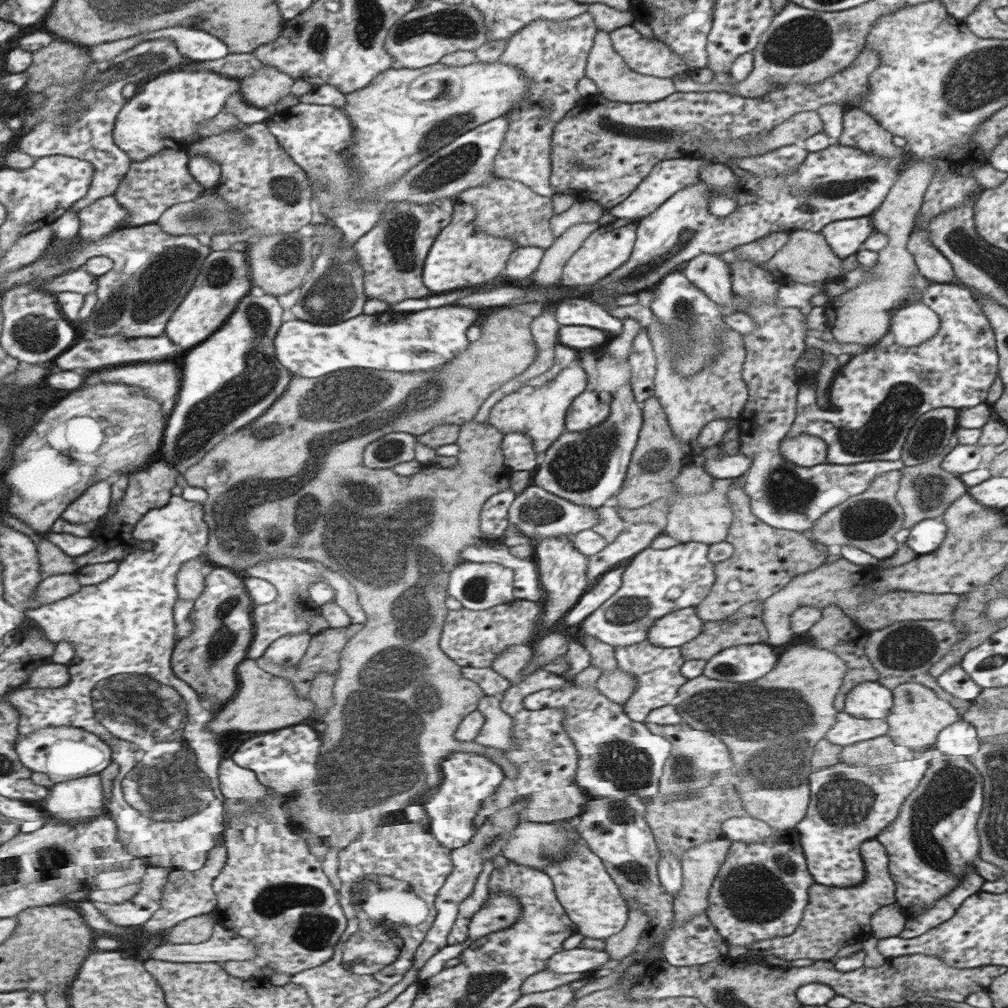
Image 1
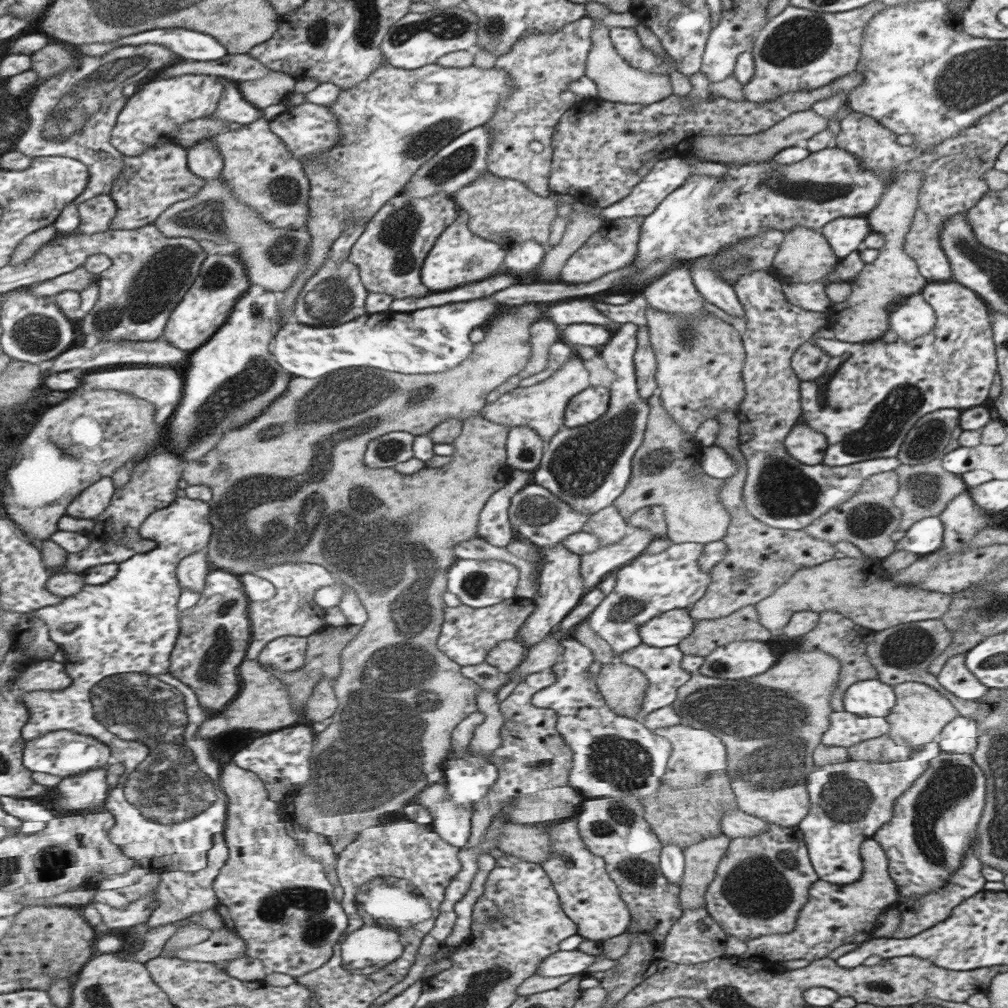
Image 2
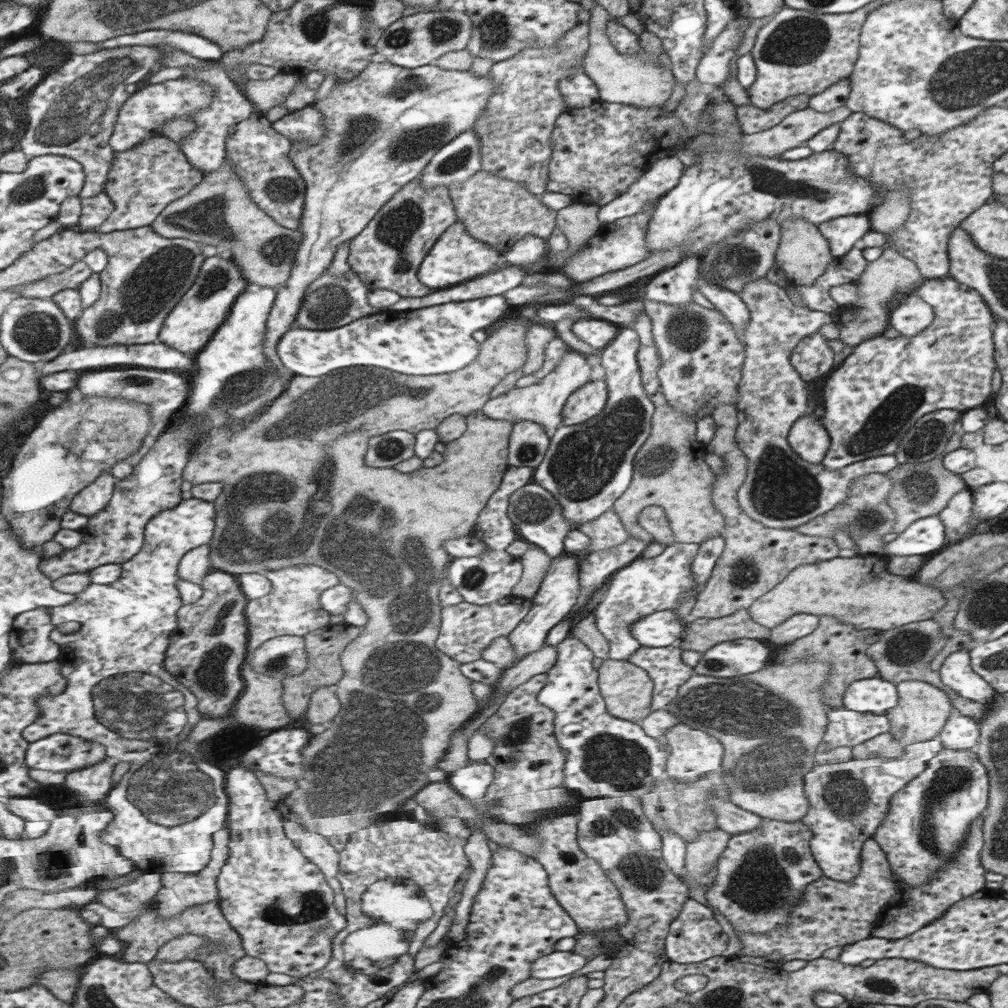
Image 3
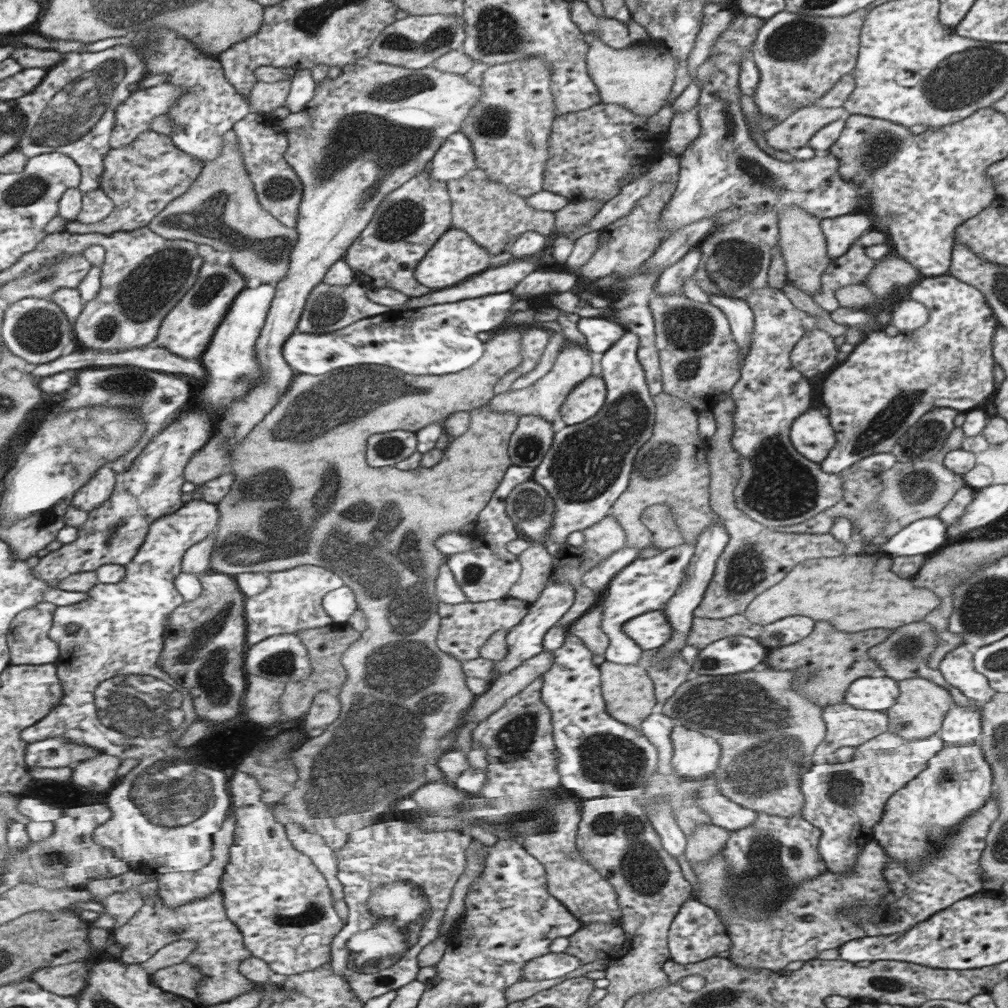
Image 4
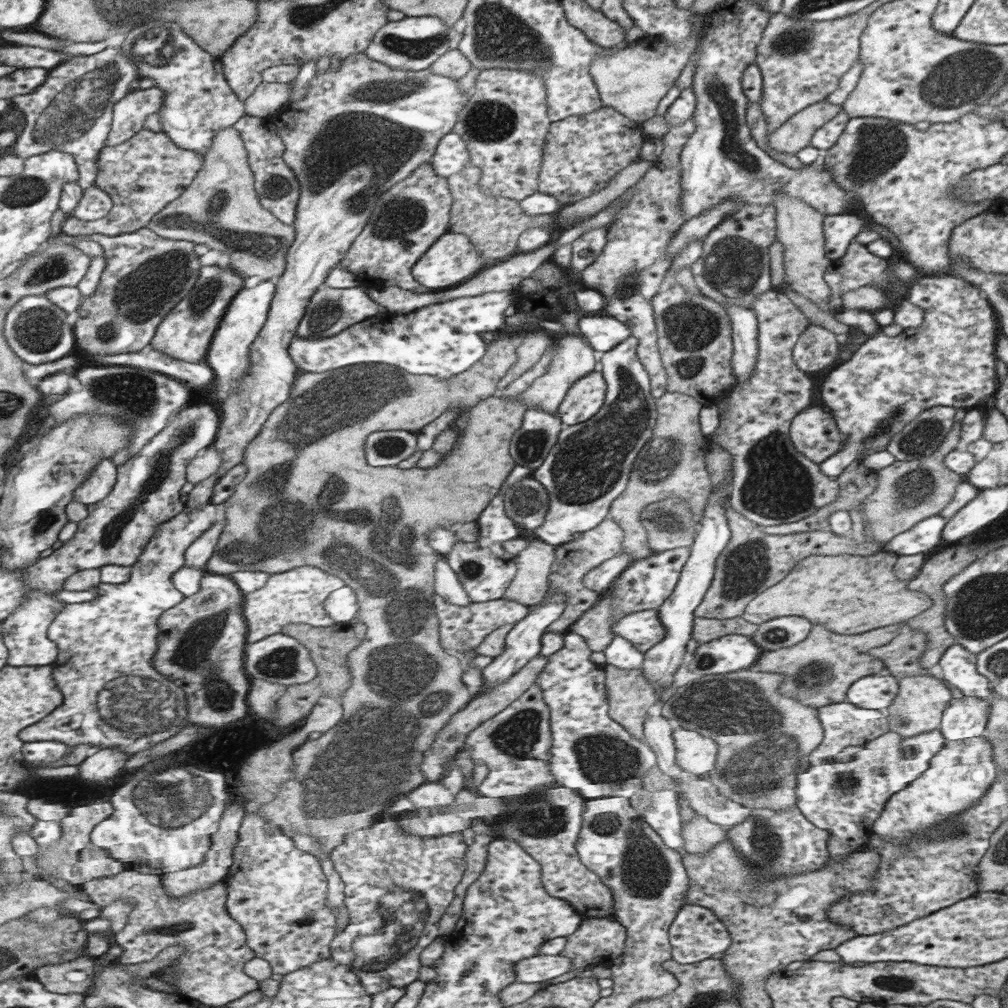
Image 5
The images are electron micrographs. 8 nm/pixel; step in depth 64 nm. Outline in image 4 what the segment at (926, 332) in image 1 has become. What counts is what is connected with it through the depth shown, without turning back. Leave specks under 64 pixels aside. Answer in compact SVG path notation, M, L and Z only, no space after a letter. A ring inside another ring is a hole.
M905 298L901 304L895 306L893 312L889 312L889 316L889 326L895 326L901 334L911 334L927 324L929 308L917 300Z

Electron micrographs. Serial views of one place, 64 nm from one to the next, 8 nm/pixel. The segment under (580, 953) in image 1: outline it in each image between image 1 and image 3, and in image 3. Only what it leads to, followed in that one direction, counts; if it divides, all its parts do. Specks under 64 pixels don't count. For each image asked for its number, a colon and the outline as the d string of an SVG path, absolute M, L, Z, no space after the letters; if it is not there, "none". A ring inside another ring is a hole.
2: M571 950L571 952L555 952L555 956L547 956L547 960L543 960L539 964L537 974L541 976L565 976L565 974L575 974L575 976L585 976L585 970L595 964L599 958L605 956L589 956L583 954L579 950Z
3: M551 952L551 956L543 956L543 960L535 960L531 964L531 978L563 978L565 974L581 970L587 962L589 960L585 956L573 952Z

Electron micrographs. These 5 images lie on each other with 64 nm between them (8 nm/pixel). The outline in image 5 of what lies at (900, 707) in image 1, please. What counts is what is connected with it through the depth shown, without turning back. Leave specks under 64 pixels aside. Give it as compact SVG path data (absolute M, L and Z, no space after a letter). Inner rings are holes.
M915 676L915 678L901 678L899 680L899 696L895 696L893 704L887 708L889 712L889 732L897 732L899 736L913 738L919 734L927 734L931 730L939 730L939 720L943 720L941 712L945 712L949 702L949 690L943 686L943 682L935 680L935 676Z

